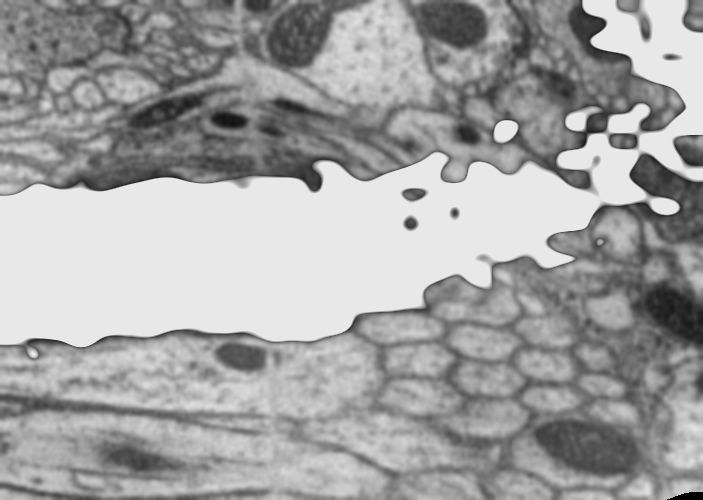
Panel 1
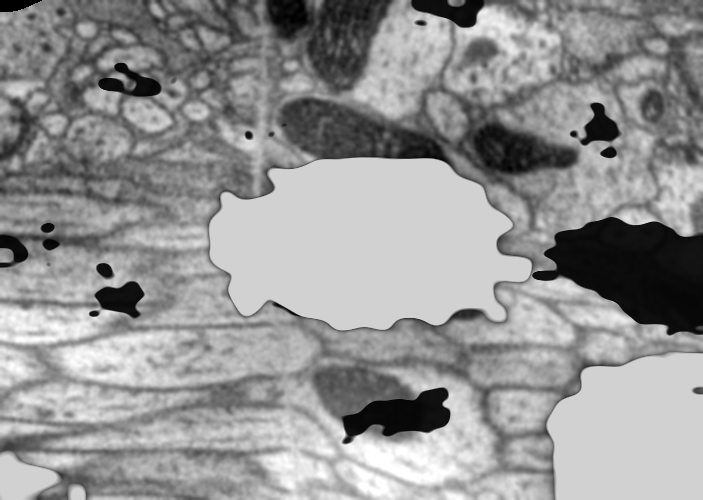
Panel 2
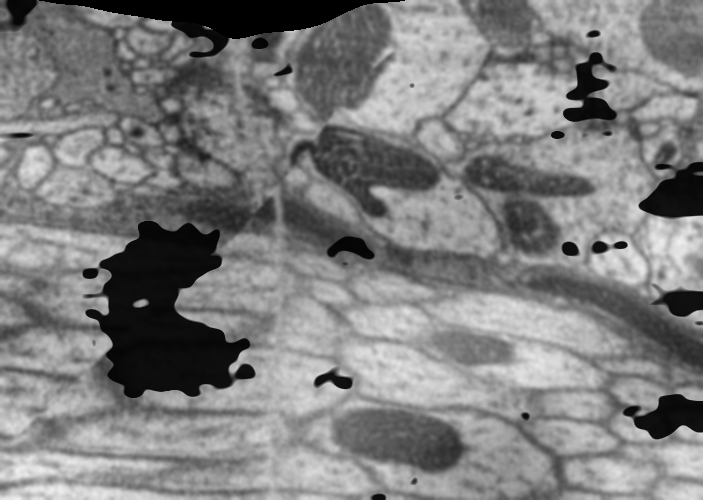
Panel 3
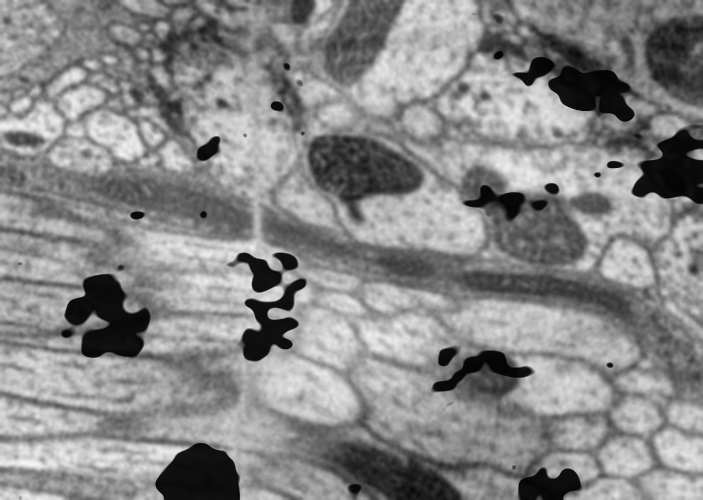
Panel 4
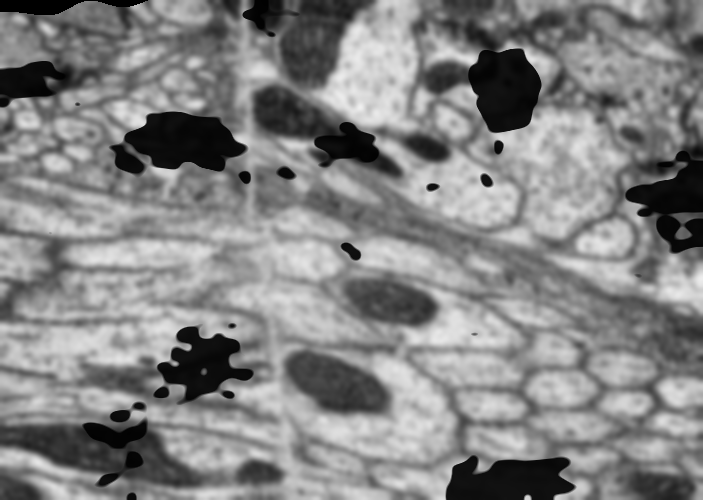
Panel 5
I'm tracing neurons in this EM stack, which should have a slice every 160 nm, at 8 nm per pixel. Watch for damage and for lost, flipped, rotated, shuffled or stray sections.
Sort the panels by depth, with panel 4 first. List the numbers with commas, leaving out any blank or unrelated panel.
4, 3, 2, 5, 1

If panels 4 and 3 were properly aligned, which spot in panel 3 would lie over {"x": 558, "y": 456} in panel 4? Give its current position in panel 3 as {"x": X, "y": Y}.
{"x": 594, "y": 425}

